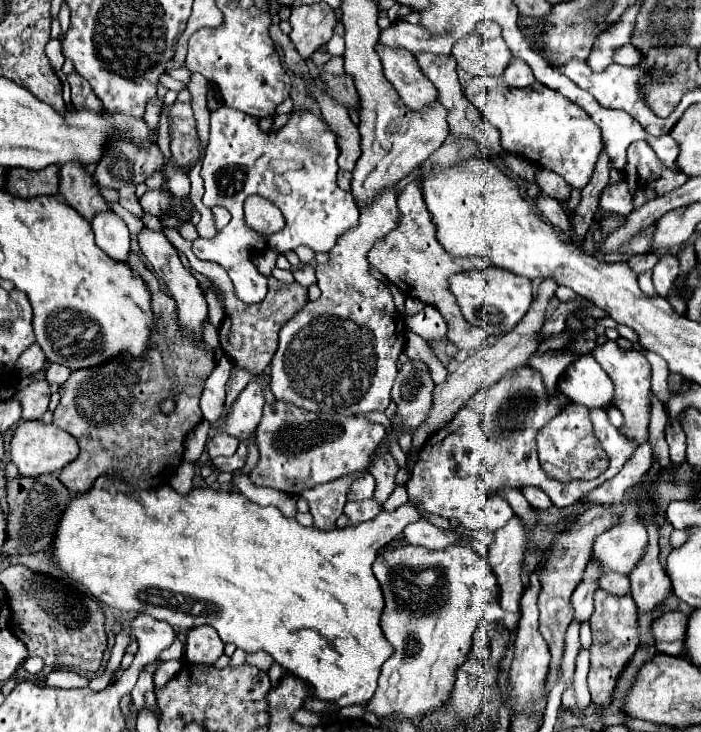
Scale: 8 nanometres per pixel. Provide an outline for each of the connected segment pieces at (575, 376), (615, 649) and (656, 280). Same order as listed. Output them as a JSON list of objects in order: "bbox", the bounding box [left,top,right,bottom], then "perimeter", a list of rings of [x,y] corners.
[{"bbox":[559,355,613,409],"perimeter":[[[583,355],[573,363],[559,377],[559,387],[565,395],[571,395],[575,403],[589,409],[607,407],[613,399],[613,383],[605,371],[601,371],[601,365],[595,363],[593,355]]]},{"bbox":[587,589,641,707],"perimeter":[[[603,589],[595,591],[595,613],[589,619],[589,627],[593,633],[591,643],[591,669],[587,677],[589,693],[593,707],[605,707],[611,705],[613,689],[617,685],[619,675],[635,655],[635,651],[641,647],[639,637],[639,625],[637,625],[637,605],[631,595],[611,595]]]},{"bbox":[653,253,679,297],"perimeter":[[[671,253],[659,255],[659,263],[653,269],[653,285],[655,285],[657,295],[661,295],[661,297],[667,295],[669,287],[673,285],[675,277],[677,277],[677,271],[679,271],[677,255],[671,255]]]}]

